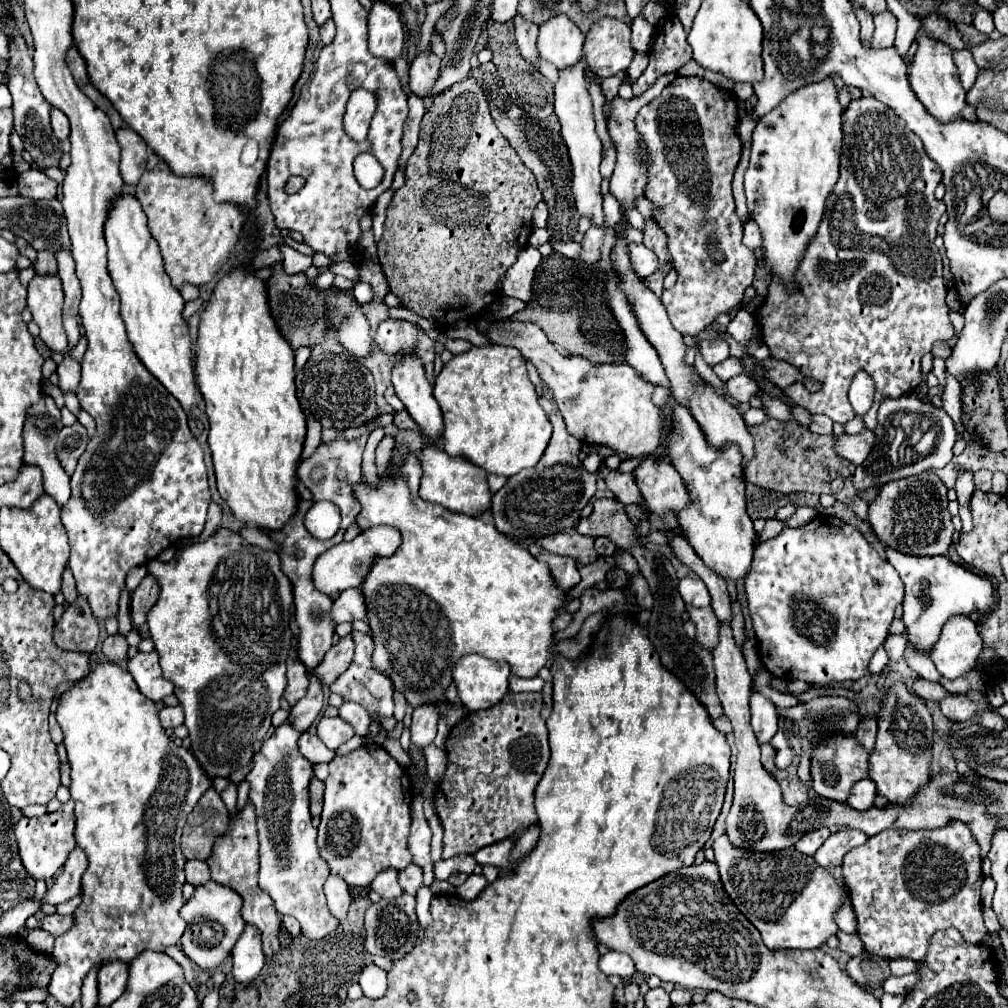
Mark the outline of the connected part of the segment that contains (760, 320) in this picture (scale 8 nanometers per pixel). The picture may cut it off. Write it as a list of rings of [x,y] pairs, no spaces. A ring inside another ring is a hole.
[[[862,96],[858,100],[852,100],[848,104],[848,108],[844,110],[842,114],[842,132],[844,132],[844,140],[842,140],[842,158],[840,158],[840,178],[836,182],[836,186],[832,188],[828,200],[826,200],[826,212],[822,216],[822,222],[816,230],[816,236],[810,240],[810,244],[806,246],[806,252],[798,264],[798,270],[796,270],[796,276],[794,276],[794,282],[796,282],[796,292],[790,292],[784,282],[778,282],[776,278],[772,278],[772,284],[768,288],[768,296],[766,300],[758,306],[758,310],[754,312],[754,318],[756,318],[756,324],[760,324],[760,336],[762,336],[762,342],[768,346],[770,350],[770,358],[776,358],[776,360],[784,360],[792,366],[796,366],[800,370],[800,374],[804,376],[810,376],[810,378],[816,378],[820,382],[824,382],[824,388],[820,392],[808,392],[804,388],[804,384],[800,382],[794,382],[790,384],[788,388],[784,388],[784,394],[794,400],[798,406],[806,408],[810,414],[824,414],[828,416],[832,422],[838,422],[838,424],[846,424],[848,420],[852,420],[856,416],[852,404],[848,402],[848,388],[850,388],[850,382],[852,378],[856,376],[856,372],[864,370],[868,372],[872,378],[874,378],[874,406],[868,410],[868,414],[862,416],[864,420],[864,426],[868,430],[874,430],[876,428],[876,410],[880,406],[880,398],[884,398],[884,394],[892,396],[892,398],[900,398],[902,394],[910,392],[912,388],[916,388],[922,380],[922,372],[920,372],[920,360],[924,354],[928,354],[932,350],[932,344],[942,340],[950,340],[954,336],[954,328],[950,324],[950,318],[948,318],[948,306],[946,306],[946,286],[944,286],[944,280],[942,280],[942,258],[938,254],[938,248],[934,244],[936,236],[938,236],[938,220],[940,216],[946,212],[946,206],[944,202],[936,202],[934,198],[934,190],[936,186],[940,184],[940,178],[942,178],[942,170],[936,166],[936,162],[932,162],[920,142],[920,138],[908,130],[906,122],[890,108],[890,106],[884,106],[880,100],[872,98],[872,96]],[[908,234],[916,234],[918,236],[918,242],[916,238],[912,238],[912,242],[904,244],[904,238]]]

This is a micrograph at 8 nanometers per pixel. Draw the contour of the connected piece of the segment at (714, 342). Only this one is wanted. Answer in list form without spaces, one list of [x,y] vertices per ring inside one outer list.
[[[722,338],[702,340],[700,342],[700,352],[702,352],[704,360],[708,362],[708,366],[714,366],[714,364],[728,358],[728,342],[722,340]]]

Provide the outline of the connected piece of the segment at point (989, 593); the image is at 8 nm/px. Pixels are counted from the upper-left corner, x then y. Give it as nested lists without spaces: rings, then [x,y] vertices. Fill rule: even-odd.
[[[886,548],[888,562],[898,570],[904,582],[904,624],[908,640],[922,652],[932,650],[944,622],[952,614],[986,614],[994,606],[994,588],[992,582],[984,576],[974,574],[972,570],[954,564],[946,556],[910,556],[898,550]]]

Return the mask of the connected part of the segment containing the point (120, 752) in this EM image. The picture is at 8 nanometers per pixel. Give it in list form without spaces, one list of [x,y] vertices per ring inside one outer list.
[[[98,660],[92,672],[60,696],[56,708],[56,720],[64,732],[64,746],[72,768],[70,794],[76,800],[74,834],[90,860],[82,876],[84,898],[74,912],[76,926],[56,938],[52,952],[58,968],[48,990],[62,1006],[72,1006],[80,998],[82,980],[92,966],[112,960],[132,962],[144,950],[162,952],[166,946],[178,944],[186,928],[178,914],[186,902],[182,898],[186,858],[180,854],[180,834],[188,812],[212,786],[212,780],[184,746],[166,736],[158,712],[158,704],[138,690],[130,672],[108,660]]]

